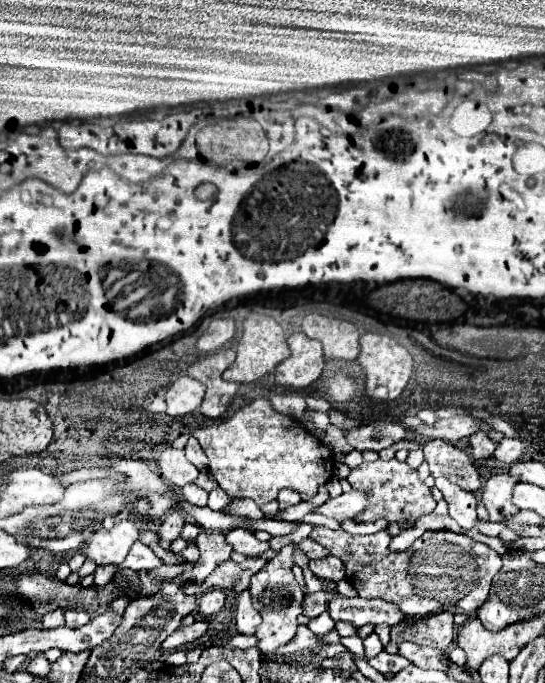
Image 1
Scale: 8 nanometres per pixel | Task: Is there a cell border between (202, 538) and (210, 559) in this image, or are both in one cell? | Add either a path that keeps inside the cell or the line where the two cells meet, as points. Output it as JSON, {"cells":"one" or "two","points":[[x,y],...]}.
{"cells":"one","points":[[210,554]]}

